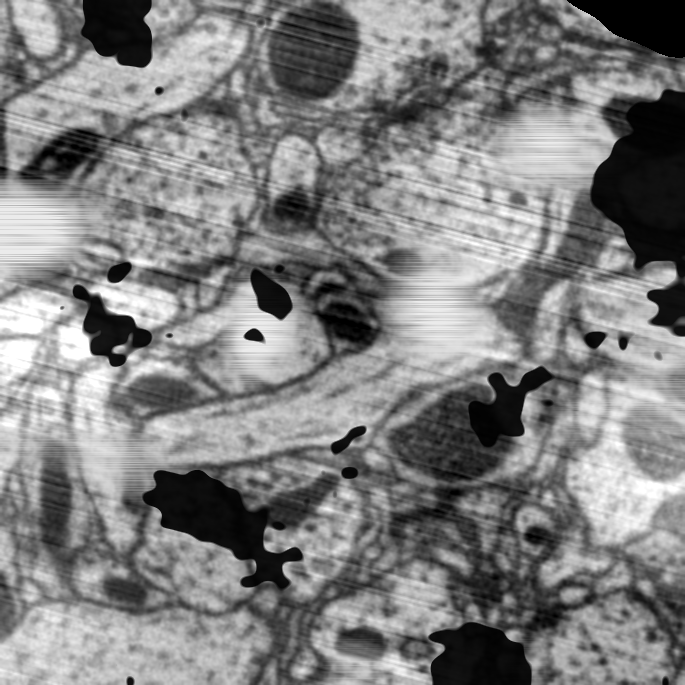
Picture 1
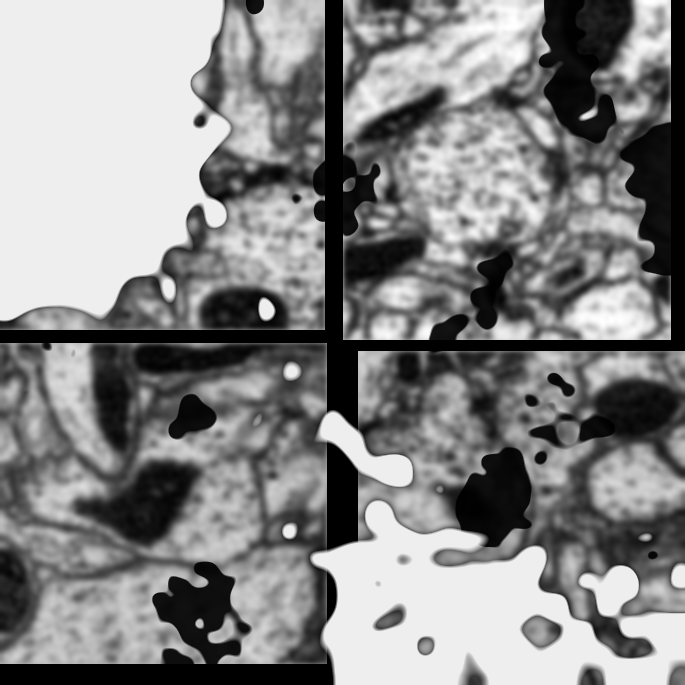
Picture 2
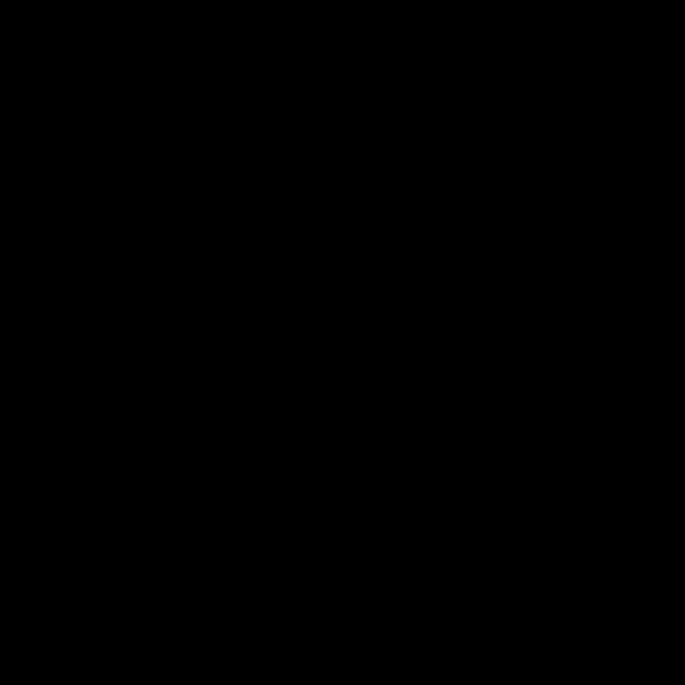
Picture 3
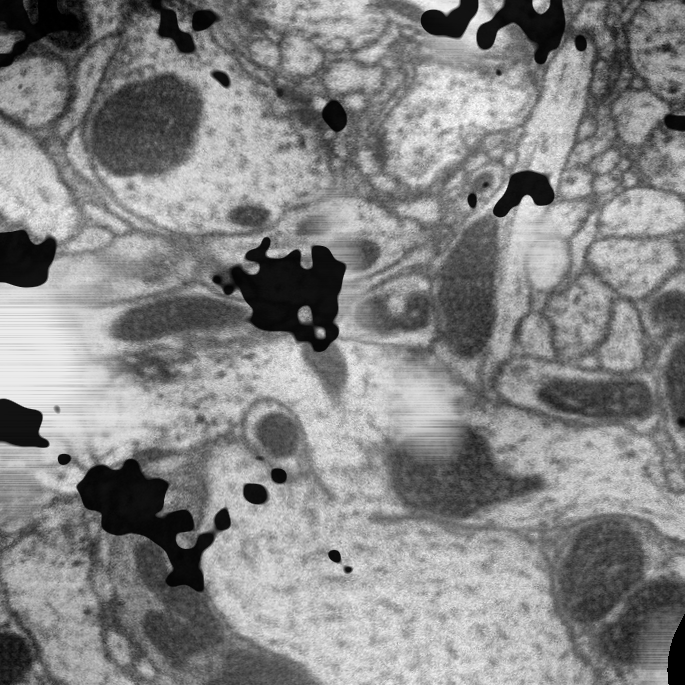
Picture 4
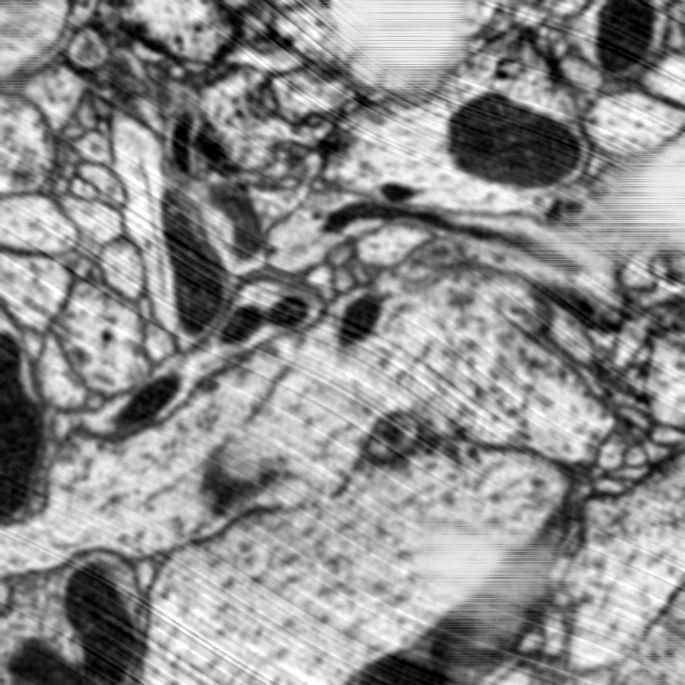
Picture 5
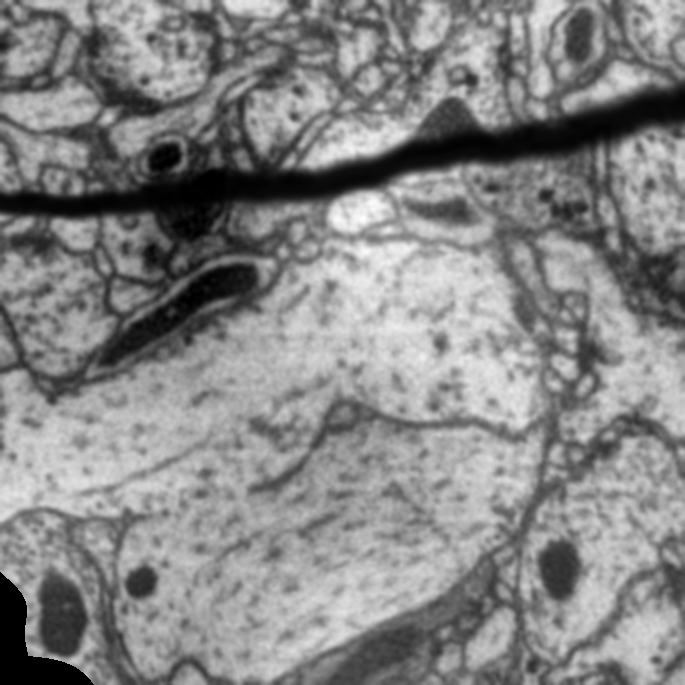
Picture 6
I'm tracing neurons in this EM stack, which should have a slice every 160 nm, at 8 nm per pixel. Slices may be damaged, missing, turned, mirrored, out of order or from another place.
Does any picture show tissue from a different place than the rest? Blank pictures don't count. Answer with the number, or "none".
none

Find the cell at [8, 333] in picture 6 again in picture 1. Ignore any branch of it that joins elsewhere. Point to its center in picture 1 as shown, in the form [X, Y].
[10, 360]

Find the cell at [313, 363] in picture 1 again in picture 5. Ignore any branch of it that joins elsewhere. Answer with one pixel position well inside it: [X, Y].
[387, 246]

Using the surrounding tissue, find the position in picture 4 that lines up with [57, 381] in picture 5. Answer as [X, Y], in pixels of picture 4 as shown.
[637, 352]

